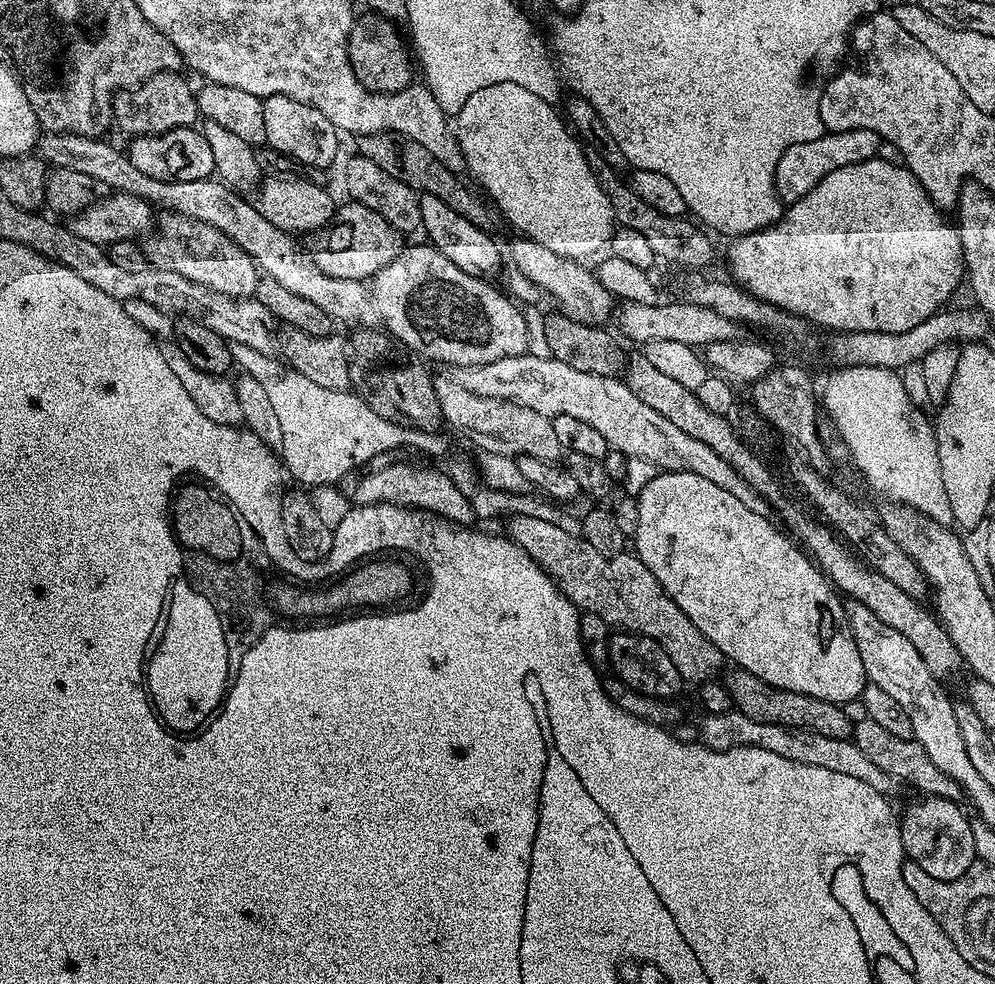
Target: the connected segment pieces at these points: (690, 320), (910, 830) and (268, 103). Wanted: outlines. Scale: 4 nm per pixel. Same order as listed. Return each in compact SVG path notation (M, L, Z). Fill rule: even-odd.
M663 302L656 306L625 303L623 307L620 312L620 324L624 327L623 339L633 340L637 346L650 342L686 342L686 346L699 349L714 342L739 341L742 336L741 325L730 318L722 318L722 314L714 314L714 310L691 302L685 304Z
M941 796L920 798L917 804L902 812L900 833L904 843L904 854L914 861L930 878L939 880L957 880L977 863L974 850L972 820L960 813L961 805L955 800L944 800Z
M270 96L264 100L266 110L266 134L268 144L277 153L287 156L297 165L313 164L316 168L324 168L340 152L341 133L322 114L322 110L302 100L295 100L293 96Z

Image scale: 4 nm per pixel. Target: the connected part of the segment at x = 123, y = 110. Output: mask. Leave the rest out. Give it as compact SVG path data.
M159 72L137 88L127 89L115 97L114 124L129 137L161 136L175 128L193 127L200 116L196 101L197 89L188 85L188 80L180 72Z

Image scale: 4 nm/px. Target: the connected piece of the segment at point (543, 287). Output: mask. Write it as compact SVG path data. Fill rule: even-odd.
M516 238L513 242L512 260L516 263L513 264L515 269L526 278L530 278L530 282L537 284L541 293L548 295L549 292L561 304L561 309L571 320L600 326L611 314L612 303L614 303L613 295L603 288L602 282L596 280L591 271L587 272L583 268L585 266L583 263L554 254L554 250L546 250L546 246L527 238ZM580 304L588 304L588 310L570 310Z

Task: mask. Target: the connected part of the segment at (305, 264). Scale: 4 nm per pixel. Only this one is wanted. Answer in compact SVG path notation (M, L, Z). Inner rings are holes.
M220 178L194 182L164 180L163 207L179 215L200 219L222 230L250 256L263 275L274 278L276 282L282 282L286 290L314 302L316 306L326 310L326 314L330 314L334 322L340 323L341 320L344 324L352 324L351 326L375 325L374 322L378 320L376 302L367 283L330 278L330 274L321 270L309 253L307 256L299 251L299 246L292 242L293 237L289 233L274 226L274 222L262 218L255 203L247 204L234 191L236 190L233 187Z

